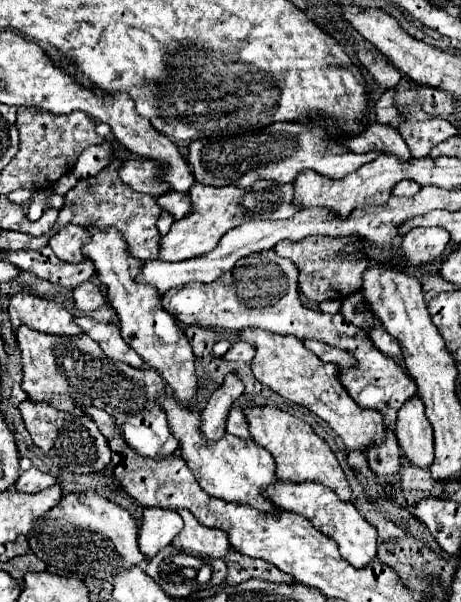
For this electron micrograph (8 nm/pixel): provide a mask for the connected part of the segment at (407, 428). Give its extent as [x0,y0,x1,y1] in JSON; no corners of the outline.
[394,397,434,469]

